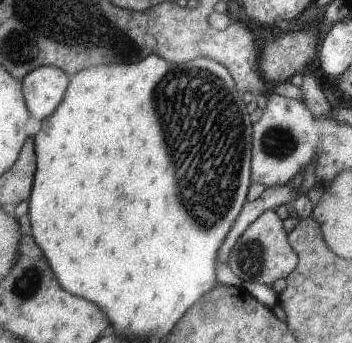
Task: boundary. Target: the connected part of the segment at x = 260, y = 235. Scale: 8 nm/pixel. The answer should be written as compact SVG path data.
M275 209L263 212L249 227L245 227L231 250L228 266L242 282L257 282L258 284L271 286L276 281L286 279L294 269L300 264L300 258L292 247L288 244L282 220L278 218Z

